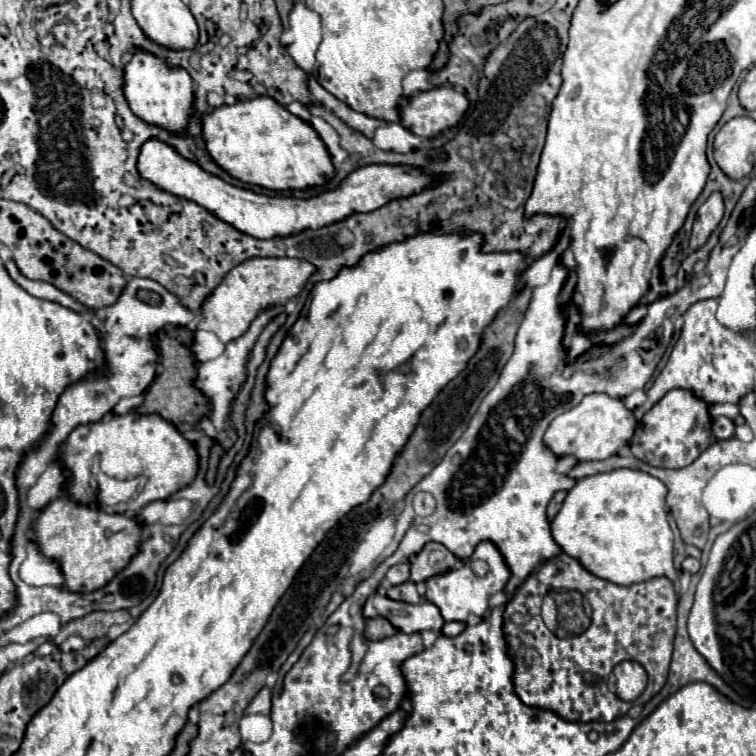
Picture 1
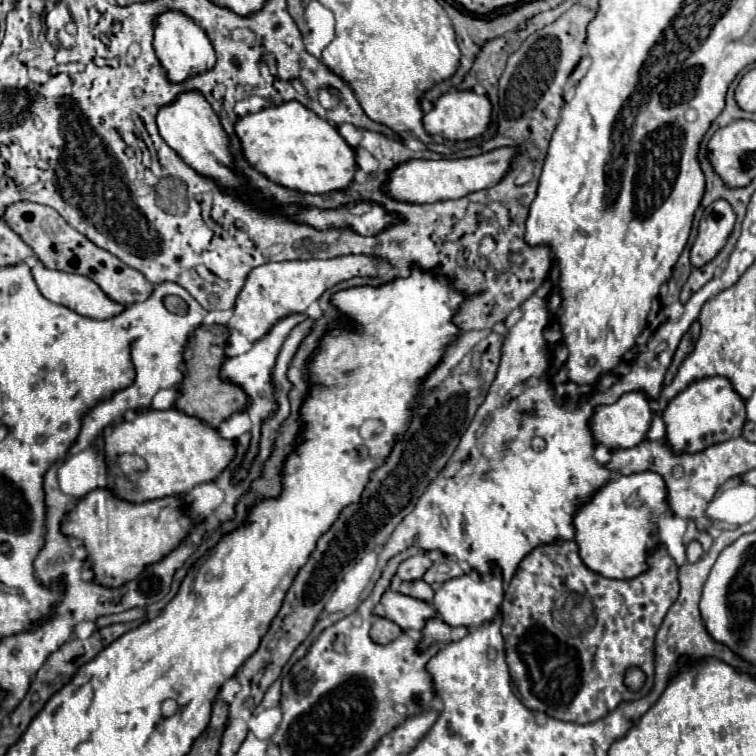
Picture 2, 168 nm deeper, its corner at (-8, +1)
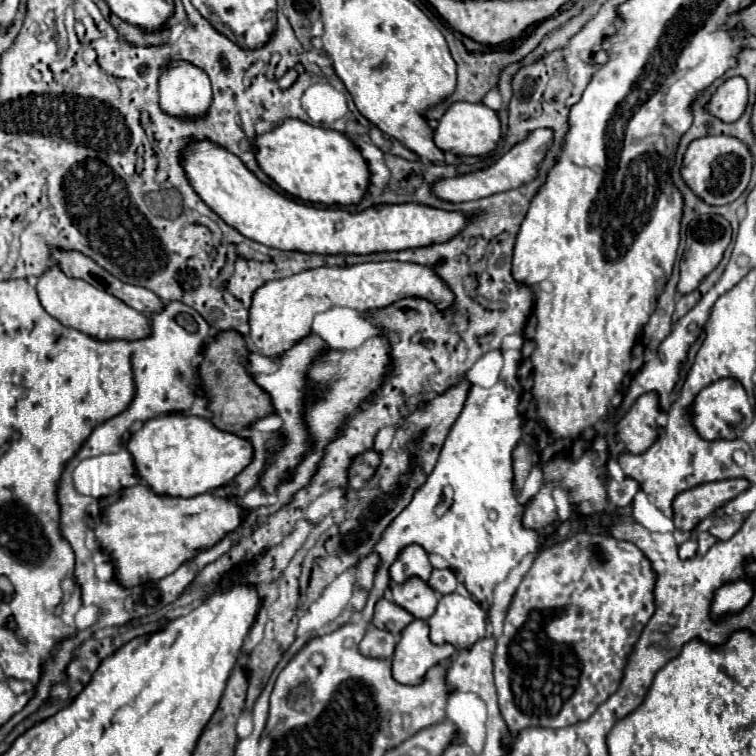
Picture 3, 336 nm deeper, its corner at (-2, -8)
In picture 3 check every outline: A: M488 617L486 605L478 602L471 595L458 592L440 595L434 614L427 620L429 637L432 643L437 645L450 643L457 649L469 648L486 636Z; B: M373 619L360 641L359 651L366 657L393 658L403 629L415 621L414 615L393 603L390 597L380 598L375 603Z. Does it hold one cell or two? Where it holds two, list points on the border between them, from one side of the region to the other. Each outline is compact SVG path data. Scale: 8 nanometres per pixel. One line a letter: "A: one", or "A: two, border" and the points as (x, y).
A: one
B: two, border (371, 625), (389, 630), (397, 637)

